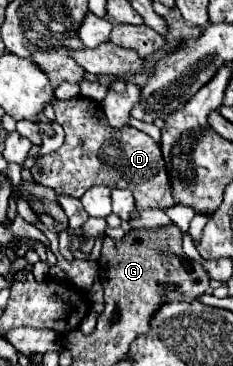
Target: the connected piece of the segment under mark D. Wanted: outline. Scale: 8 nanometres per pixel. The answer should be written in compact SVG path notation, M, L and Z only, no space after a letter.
M76 97L68 101L54 103L56 121L62 125L66 139L62 147L44 155L30 169L36 183L56 189L60 195L70 195L80 199L92 185L106 185L110 189L130 189L136 199L136 207L148 209L168 209L174 207L172 185L168 183L168 171L160 153L160 145L146 133L134 127L122 127L116 131L108 127L104 111L98 101L88 97Z

